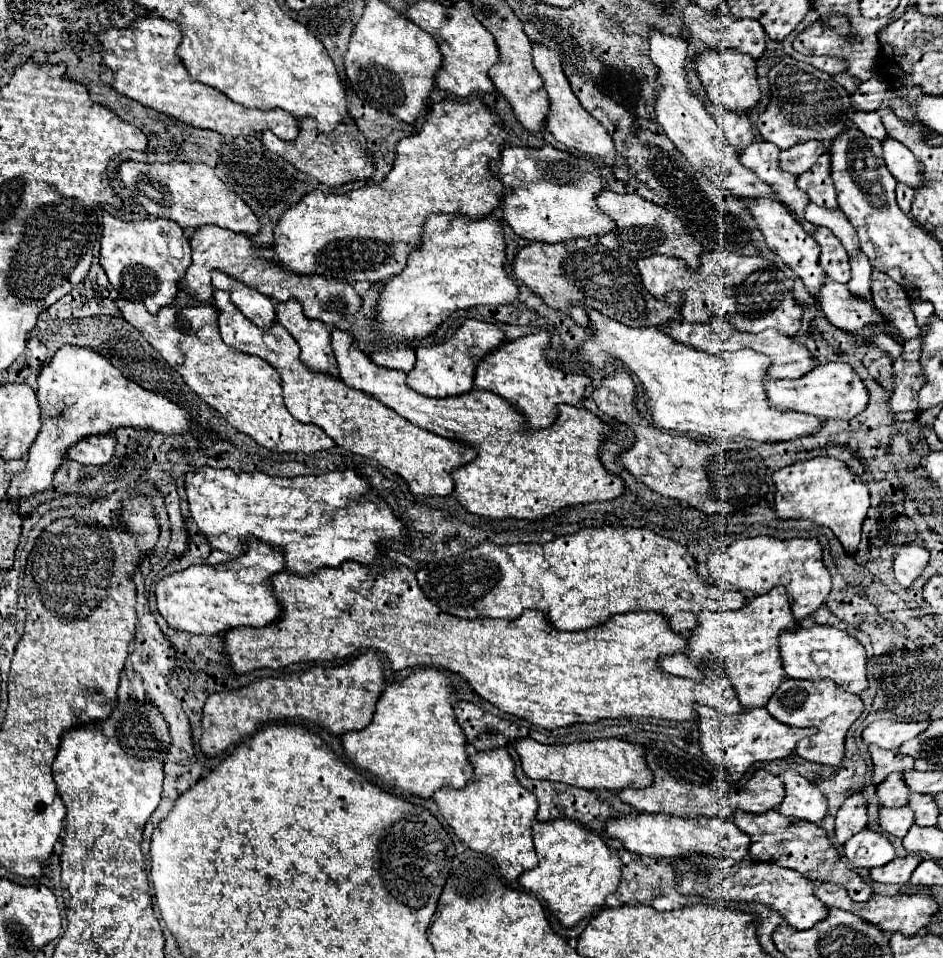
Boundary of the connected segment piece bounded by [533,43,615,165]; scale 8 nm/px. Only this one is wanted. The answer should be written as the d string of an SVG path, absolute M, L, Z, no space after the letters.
M533 43L533 65L535 69L539 71L541 79L543 79L543 85L545 85L545 91L549 95L549 115L547 115L547 127L549 131L555 135L557 141L561 141L563 145L567 145L569 149L577 149L581 153L587 153L587 155L599 155L607 165L613 165L613 159L615 159L615 147L613 147L613 141L609 137L609 133L605 131L605 127L593 119L585 109L583 105L577 101L577 97L573 95L571 91L571 85L561 69L561 61L557 57L555 51L551 51L549 47L541 45L541 43Z

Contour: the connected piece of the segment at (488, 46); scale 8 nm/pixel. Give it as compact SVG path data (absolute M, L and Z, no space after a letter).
M417 1L409 9L409 19L419 25L423 31L433 35L433 39L439 45L439 51L443 55L441 67L435 75L435 85L439 89L451 91L459 97L467 97L475 91L487 91L495 93L493 83L487 75L489 67L497 61L497 47L493 41L493 35L473 17L471 3L469 1L457 1L451 7L443 7L437 1Z

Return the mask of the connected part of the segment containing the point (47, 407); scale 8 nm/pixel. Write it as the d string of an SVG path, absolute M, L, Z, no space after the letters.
M63 345L37 377L37 399L41 407L41 429L31 445L27 469L13 479L7 499L21 499L51 487L53 473L65 459L65 449L75 445L81 437L111 433L117 427L149 427L163 435L193 431L199 437L205 429L197 425L187 413L169 399L145 391L137 383L113 367L105 357L89 347Z

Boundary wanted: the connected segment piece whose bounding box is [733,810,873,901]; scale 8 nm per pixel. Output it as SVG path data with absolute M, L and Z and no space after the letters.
M737 810L733 815L733 822L741 831L749 835L751 839L751 851L749 857L753 861L765 861L765 863L777 863L781 867L789 867L795 869L799 873L803 873L809 881L831 881L831 883L839 883L845 885L849 891L849 897L853 901L869 901L869 897L873 895L871 883L865 883L863 877L851 869L845 859L841 859L839 851L831 845L827 831L815 823L793 823L789 826L784 825L786 817L773 810L769 810L766 814L752 814Z

